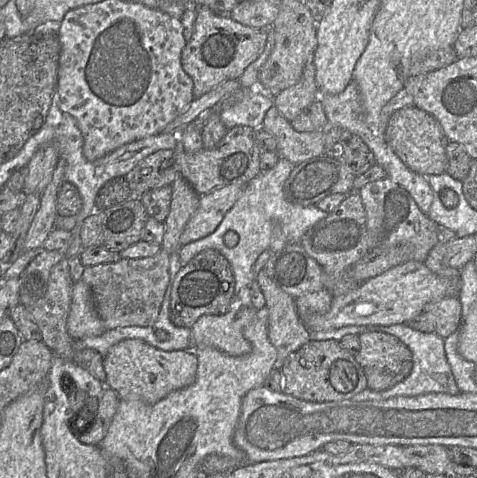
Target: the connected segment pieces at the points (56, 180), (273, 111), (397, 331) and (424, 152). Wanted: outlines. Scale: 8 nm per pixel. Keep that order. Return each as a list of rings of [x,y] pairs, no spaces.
[[[59,158],[51,182],[40,195],[39,208],[25,239],[25,250],[42,247],[45,239],[55,228],[55,221],[58,216],[56,209],[57,194],[64,182],[64,172],[65,161]]]
[[[275,106],[266,112],[262,128],[275,137],[279,157],[293,165],[324,154],[323,130],[298,132]]]
[[[404,323],[394,324],[389,326],[357,326],[350,325],[328,331],[311,332],[311,340],[336,340],[339,341],[348,334],[361,334],[367,331],[379,331],[397,337],[404,343],[412,352],[413,368],[410,374],[400,383],[396,384],[391,389],[382,392],[376,392],[370,388],[366,388],[353,397],[357,403],[366,401],[381,401],[397,396],[419,396],[428,393],[446,393],[456,395],[460,393],[456,381],[454,379],[451,367],[446,359],[444,349],[444,339],[435,332],[424,333],[414,330]]]
[[[409,106],[393,112],[385,129],[384,140],[413,172],[428,176],[447,171],[448,159],[445,146],[448,139],[440,123],[424,110]]]

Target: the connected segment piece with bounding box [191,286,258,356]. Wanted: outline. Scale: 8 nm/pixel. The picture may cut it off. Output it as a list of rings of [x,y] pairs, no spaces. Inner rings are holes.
[[[250,287],[241,288],[233,297],[229,309],[222,315],[203,315],[191,327],[191,347],[211,346],[231,355],[241,356],[251,351],[251,343],[244,337],[243,329],[255,318],[258,310],[253,306]]]

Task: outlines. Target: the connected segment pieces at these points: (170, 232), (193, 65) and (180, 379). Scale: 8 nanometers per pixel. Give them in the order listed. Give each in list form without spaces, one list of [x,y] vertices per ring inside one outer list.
[[[179,175],[172,183],[172,198],[169,214],[164,222],[165,232],[161,250],[168,253],[180,247],[180,236],[198,209],[200,195],[192,188],[185,178]]]
[[[198,6],[196,9],[193,35],[182,51],[181,65],[193,81],[194,97],[199,98],[224,81],[232,79],[239,80],[245,69],[264,50],[266,45],[266,31],[243,25],[233,20],[230,15],[217,14],[205,6]]]
[[[125,339],[113,345],[103,356],[103,367],[106,373],[104,385],[113,389],[120,399],[154,404],[169,393],[193,384],[198,360],[192,349],[163,351],[140,339]]]

